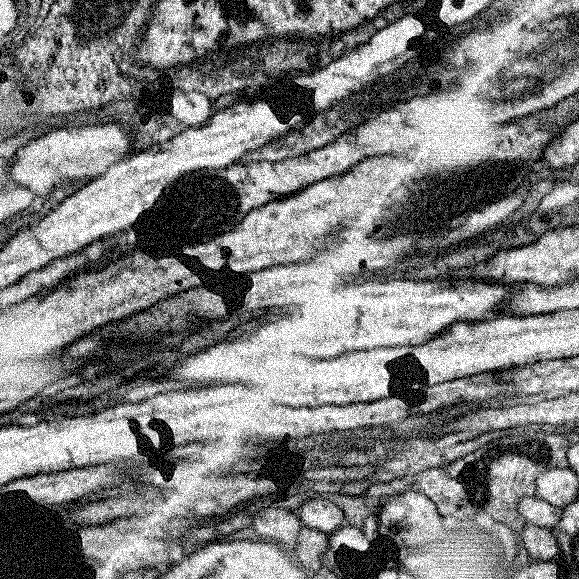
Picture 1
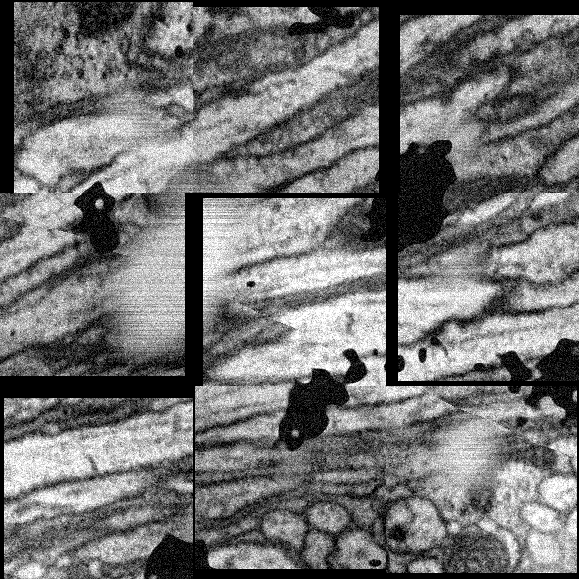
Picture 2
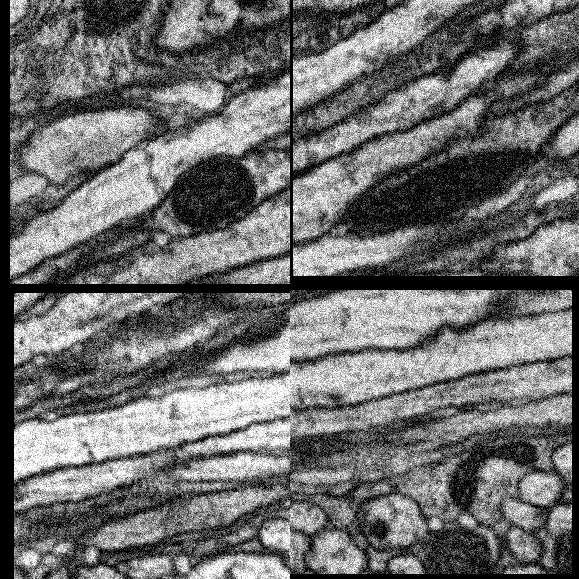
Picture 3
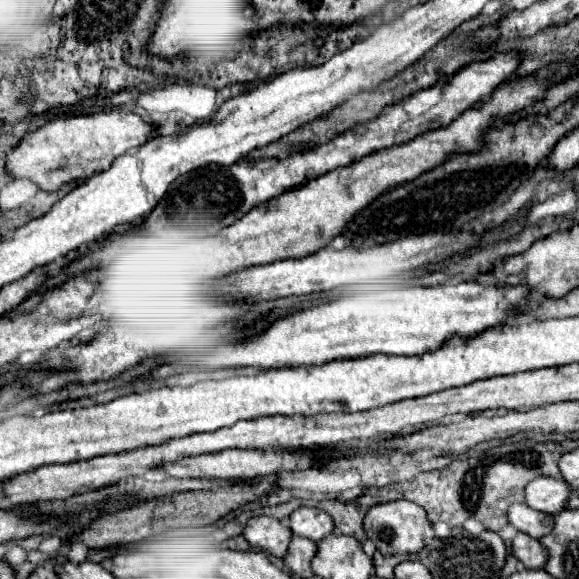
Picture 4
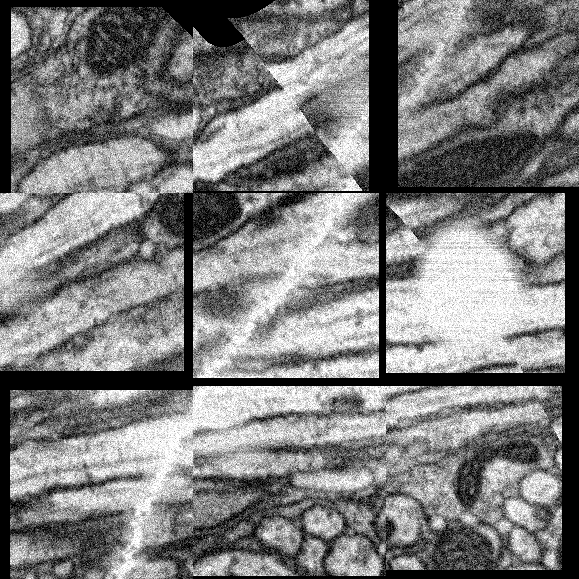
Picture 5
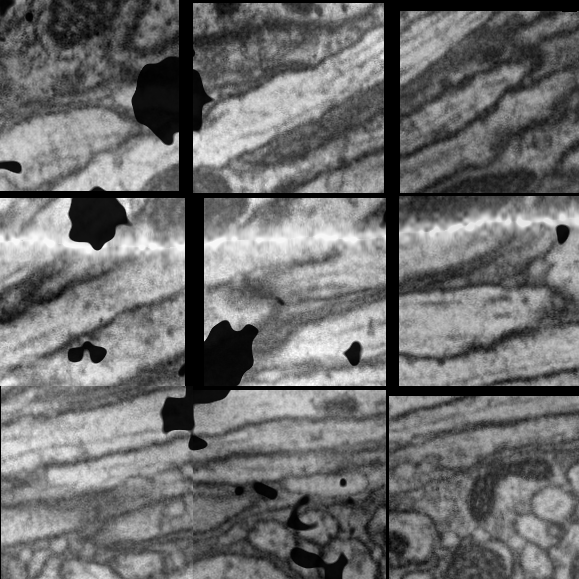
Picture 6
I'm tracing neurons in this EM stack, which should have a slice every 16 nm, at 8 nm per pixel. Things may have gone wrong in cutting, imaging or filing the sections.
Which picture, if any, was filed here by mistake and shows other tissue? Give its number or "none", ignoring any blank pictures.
none

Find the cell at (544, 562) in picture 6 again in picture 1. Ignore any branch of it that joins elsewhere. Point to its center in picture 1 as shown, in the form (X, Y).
(541, 544)

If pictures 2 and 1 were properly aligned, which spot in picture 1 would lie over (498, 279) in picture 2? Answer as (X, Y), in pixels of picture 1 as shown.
(506, 281)

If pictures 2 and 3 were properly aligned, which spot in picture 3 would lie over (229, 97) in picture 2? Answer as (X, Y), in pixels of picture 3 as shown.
(259, 90)

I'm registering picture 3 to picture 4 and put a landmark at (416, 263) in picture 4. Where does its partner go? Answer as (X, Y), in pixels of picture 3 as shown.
(419, 249)

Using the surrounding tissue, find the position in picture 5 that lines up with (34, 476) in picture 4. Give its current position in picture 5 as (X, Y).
(47, 500)

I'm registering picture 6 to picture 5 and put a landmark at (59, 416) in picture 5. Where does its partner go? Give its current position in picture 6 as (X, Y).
(55, 392)

